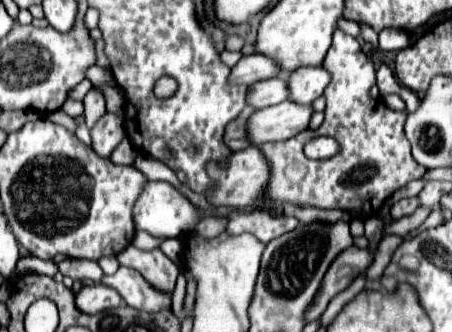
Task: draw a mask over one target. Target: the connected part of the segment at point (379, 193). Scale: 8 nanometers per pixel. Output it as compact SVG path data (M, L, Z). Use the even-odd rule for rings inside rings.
M336 29L324 67L332 73L332 81L324 91L326 117L320 129L306 129L288 141L260 145L260 151L274 169L268 195L290 205L300 203L300 207L360 211L364 205L364 215L372 217L394 191L420 179L426 169L416 165L410 155L410 145L404 135L406 111L392 111L380 99L370 97L376 71L372 59L362 53L358 41L342 29ZM316 135L334 137L340 143L340 153L332 159L306 159L302 147Z

